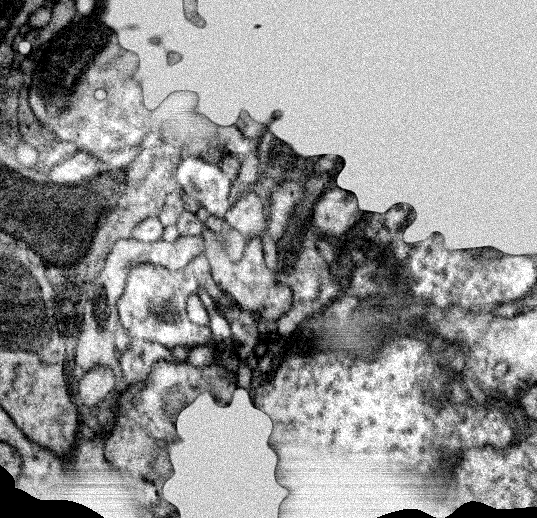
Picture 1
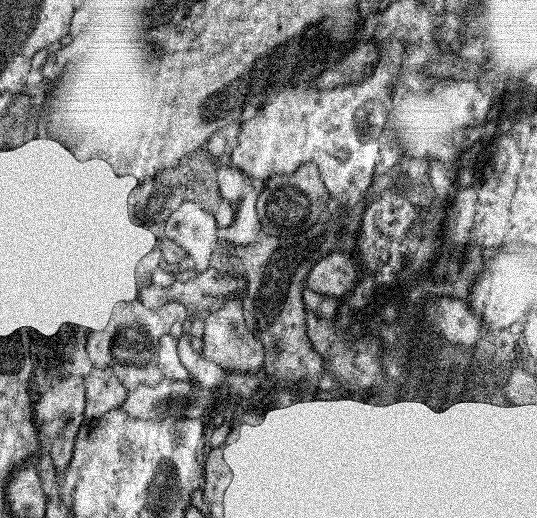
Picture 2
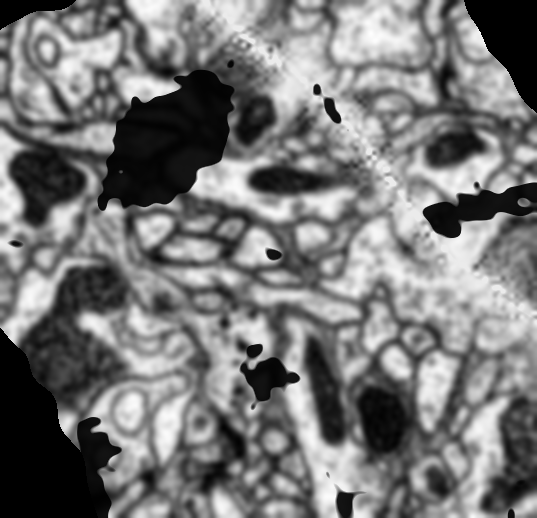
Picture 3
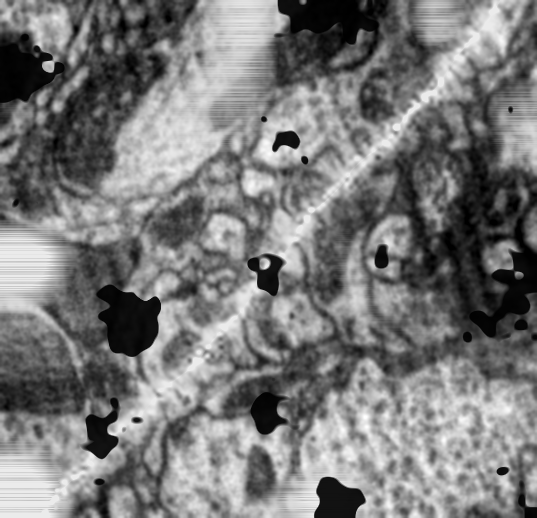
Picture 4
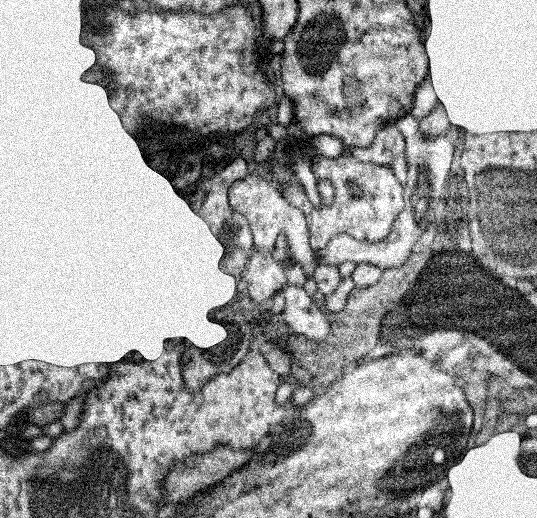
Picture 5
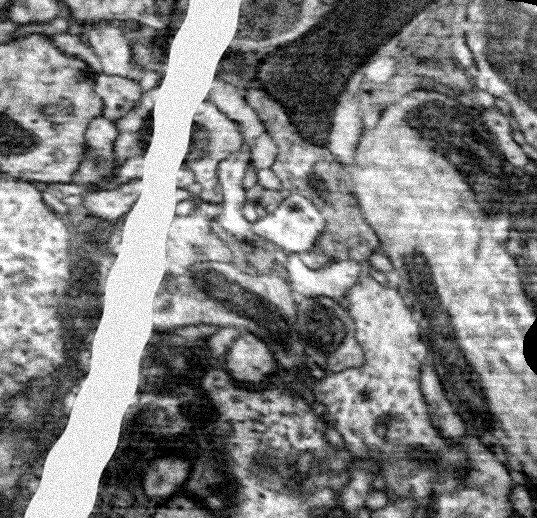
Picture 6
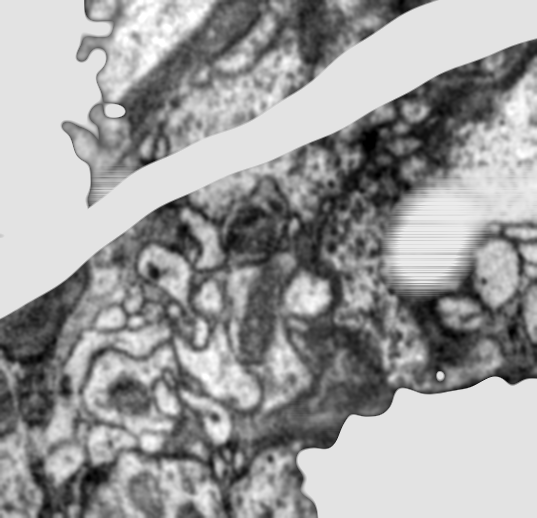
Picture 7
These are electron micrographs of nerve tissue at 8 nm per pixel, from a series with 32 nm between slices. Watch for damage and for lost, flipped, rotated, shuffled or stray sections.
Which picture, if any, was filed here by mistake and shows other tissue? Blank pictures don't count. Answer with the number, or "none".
3

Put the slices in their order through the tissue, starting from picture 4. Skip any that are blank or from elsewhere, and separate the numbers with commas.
4, 2, 6, 7, 1, 5

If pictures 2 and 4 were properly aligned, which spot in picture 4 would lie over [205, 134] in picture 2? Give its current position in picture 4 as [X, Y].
[218, 140]

